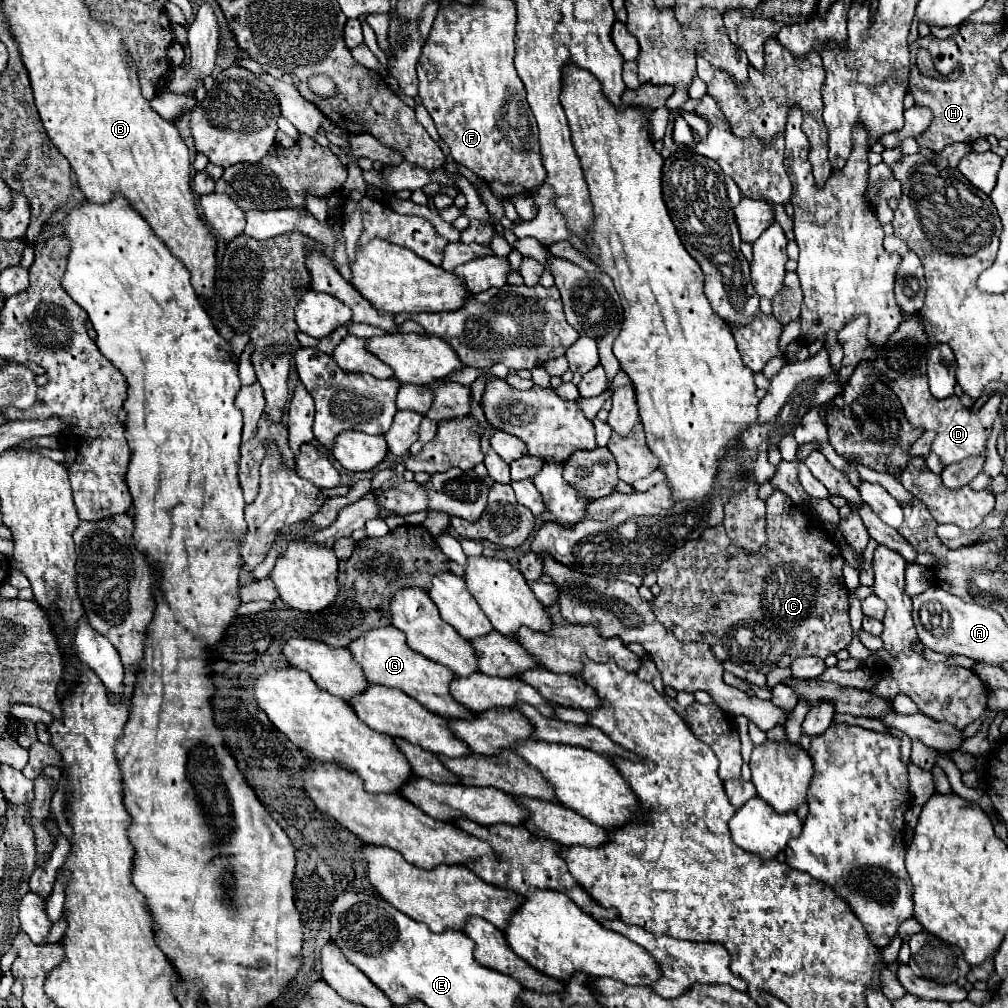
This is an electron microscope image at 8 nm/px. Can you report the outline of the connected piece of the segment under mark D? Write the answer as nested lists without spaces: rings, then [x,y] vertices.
[[[917,376],[915,380],[899,378],[899,380],[889,382],[889,388],[899,396],[903,412],[907,416],[907,422],[913,428],[937,432],[937,436],[931,444],[931,452],[935,452],[939,456],[943,466],[957,464],[957,462],[971,458],[971,456],[983,456],[987,452],[985,446],[987,446],[989,434],[993,428],[993,420],[997,418],[999,406],[1001,406],[999,394],[991,396],[979,412],[973,412],[969,408],[963,408],[957,396],[949,396],[947,400],[935,400],[927,388],[927,376]]]

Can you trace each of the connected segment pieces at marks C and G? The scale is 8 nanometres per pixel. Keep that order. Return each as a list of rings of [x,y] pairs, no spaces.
[[[775,490],[767,498],[769,540],[761,552],[747,554],[733,544],[729,548],[729,536],[721,524],[705,528],[701,538],[671,552],[671,556],[657,568],[661,594],[651,600],[653,614],[677,640],[707,642],[719,662],[731,658],[733,664],[763,674],[769,674],[777,666],[789,666],[799,656],[817,656],[825,660],[829,654],[837,654],[851,642],[849,594],[841,574],[845,560],[823,524],[809,518],[809,510],[795,506],[791,498]]]
[[[395,626],[371,628],[371,630],[363,632],[363,636],[349,642],[349,650],[371,684],[399,688],[407,696],[411,696],[413,700],[423,704],[427,710],[431,710],[433,714],[439,714],[443,718],[467,716],[469,710],[459,706],[449,692],[449,682],[455,678],[455,674],[449,668],[439,666],[437,662],[427,660],[425,656],[413,652],[407,646],[403,632],[397,630]]]

